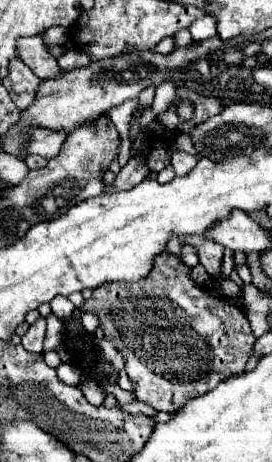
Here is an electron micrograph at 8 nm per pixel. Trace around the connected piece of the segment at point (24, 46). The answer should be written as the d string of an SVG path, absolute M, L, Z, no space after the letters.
M19 39L19 49L23 51L21 61L39 77L39 79L57 79L61 67L55 63L55 57L47 51L41 39Z

